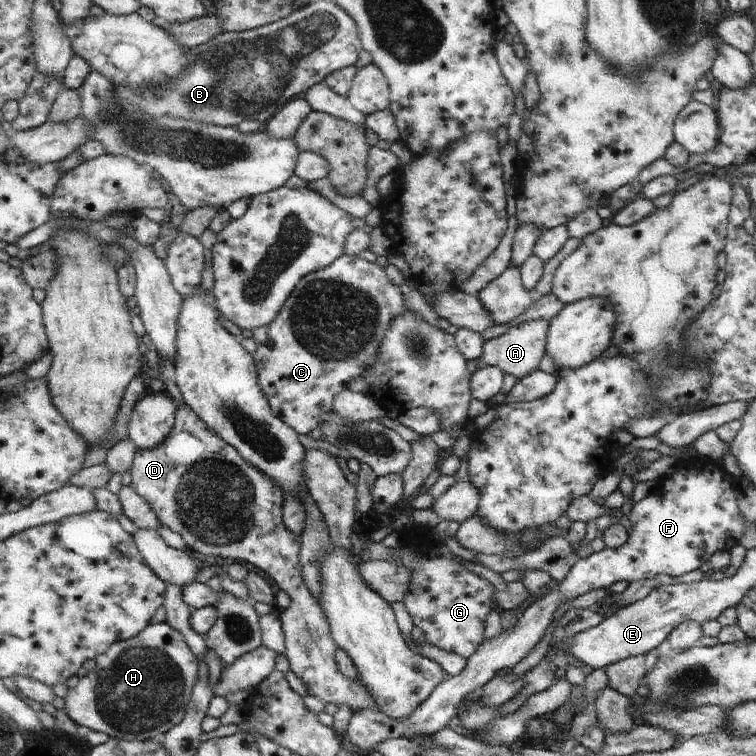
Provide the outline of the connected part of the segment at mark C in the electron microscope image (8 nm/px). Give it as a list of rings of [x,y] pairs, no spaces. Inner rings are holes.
[[[344,254],[331,266],[301,279],[280,314],[269,325],[267,344],[258,345],[252,353],[260,372],[261,388],[272,405],[272,411],[281,420],[299,434],[309,434],[323,424],[322,418],[333,410],[337,395],[347,390],[351,380],[365,376],[368,368],[380,358],[385,330],[396,316],[406,311],[401,289],[391,284],[385,268],[357,255]]]

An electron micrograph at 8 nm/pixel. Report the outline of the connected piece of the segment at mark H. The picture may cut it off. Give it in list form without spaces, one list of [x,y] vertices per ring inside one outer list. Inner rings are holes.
[[[167,621],[149,624],[136,637],[115,643],[105,654],[99,655],[95,662],[94,669],[87,672],[63,699],[65,710],[77,724],[95,732],[106,732],[113,739],[146,741],[163,738],[185,718],[198,679],[200,661],[186,641],[186,636]]]

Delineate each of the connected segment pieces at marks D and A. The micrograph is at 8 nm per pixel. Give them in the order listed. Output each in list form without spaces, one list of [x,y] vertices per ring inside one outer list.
[[[181,403],[176,412],[176,423],[171,432],[152,449],[139,449],[131,473],[130,487],[133,487],[160,517],[163,525],[179,533],[185,546],[205,556],[233,558],[260,568],[273,579],[291,600],[289,608],[280,616],[286,638],[284,656],[290,662],[290,669],[308,686],[309,694],[323,701],[351,705],[354,712],[361,709],[377,709],[370,690],[361,680],[351,680],[340,671],[336,659],[338,644],[329,628],[328,618],[320,602],[305,584],[300,552],[303,540],[301,534],[290,532],[283,522],[283,492],[276,480],[263,469],[254,465],[187,404]]]
[[[545,319],[523,321],[514,326],[509,326],[503,334],[483,342],[483,363],[495,368],[513,378],[520,379],[537,368],[541,356],[545,354],[546,334],[548,322]]]

